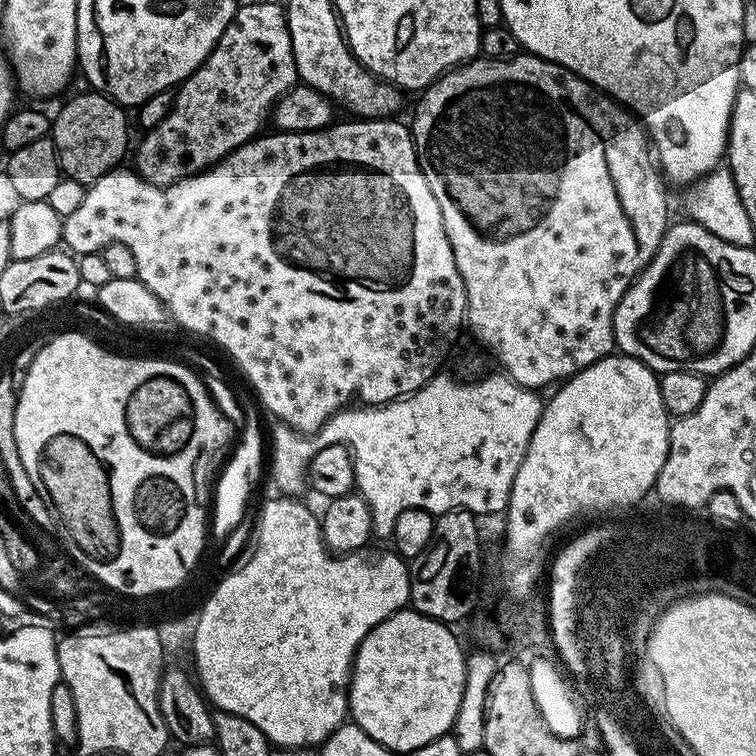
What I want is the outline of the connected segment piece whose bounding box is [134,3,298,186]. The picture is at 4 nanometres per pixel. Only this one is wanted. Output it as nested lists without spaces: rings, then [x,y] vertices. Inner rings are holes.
[[[241,3],[237,7],[236,12],[232,15],[232,21],[226,26],[226,30],[222,34],[222,38],[218,38],[218,42],[214,46],[214,50],[208,57],[206,57],[200,68],[194,70],[188,76],[188,79],[183,84],[175,89],[174,99],[172,101],[172,108],[166,114],[166,118],[162,122],[158,122],[158,126],[147,129],[143,133],[144,141],[136,148],[136,164],[134,164],[135,171],[139,172],[143,180],[149,180],[151,184],[176,184],[182,178],[193,176],[196,172],[203,172],[205,168],[212,167],[221,160],[222,157],[228,156],[235,148],[241,148],[248,141],[256,139],[261,135],[260,128],[269,119],[273,104],[276,103],[280,97],[287,94],[289,88],[297,83],[298,77],[296,74],[296,63],[294,62],[294,54],[292,53],[292,39],[290,38],[290,30],[288,29],[288,17],[285,9],[280,8],[276,4],[244,4]]]

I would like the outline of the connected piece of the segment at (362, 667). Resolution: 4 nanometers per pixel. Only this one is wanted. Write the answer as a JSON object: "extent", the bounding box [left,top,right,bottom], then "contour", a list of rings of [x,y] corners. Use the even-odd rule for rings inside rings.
{"extent":[348,610,465,754],"contour":[[[401,610],[388,616],[358,646],[352,660],[352,675],[348,681],[348,710],[351,723],[357,724],[374,742],[394,754],[407,754],[434,742],[434,738],[451,733],[464,689],[465,649],[460,649],[451,627],[432,620],[415,610]]]}

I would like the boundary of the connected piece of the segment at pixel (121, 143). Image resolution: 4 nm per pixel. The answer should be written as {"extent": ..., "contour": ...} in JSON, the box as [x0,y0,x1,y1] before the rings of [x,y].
{"extent":[50,90,128,182],"contour":[[[87,90],[81,96],[68,100],[50,124],[50,139],[56,146],[56,156],[60,160],[60,166],[65,177],[91,182],[97,180],[102,174],[111,172],[113,168],[121,163],[124,151],[128,148],[128,120],[124,117],[125,109],[117,104],[109,96],[103,95],[95,90]]]}

